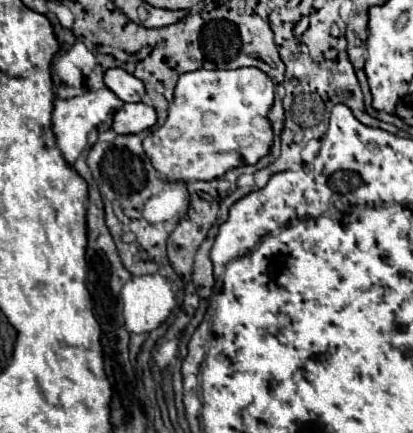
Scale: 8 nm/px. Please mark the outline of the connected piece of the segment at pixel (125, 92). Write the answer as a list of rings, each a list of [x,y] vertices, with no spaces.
[[[108,69],[104,73],[106,87],[116,93],[124,103],[138,103],[144,97],[144,83],[124,69]]]

